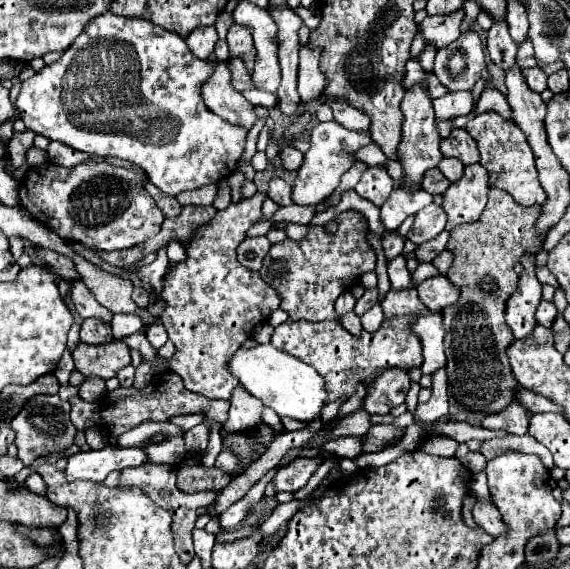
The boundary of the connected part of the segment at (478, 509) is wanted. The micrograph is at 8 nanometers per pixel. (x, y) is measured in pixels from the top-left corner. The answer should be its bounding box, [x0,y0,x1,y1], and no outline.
[472,499,506,535]

